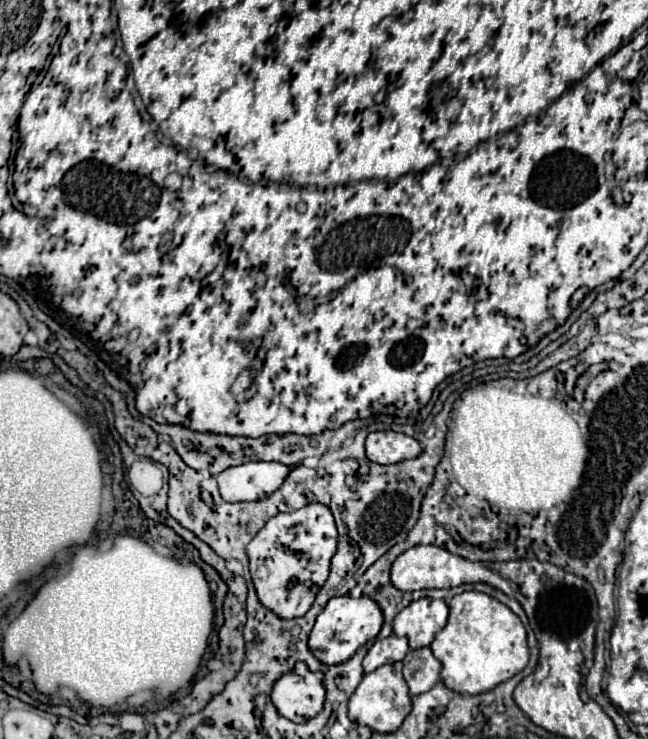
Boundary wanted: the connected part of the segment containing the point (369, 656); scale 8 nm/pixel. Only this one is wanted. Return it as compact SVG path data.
M390 635L386 639L376 639L364 657L364 671L372 673L386 663L402 661L408 655L408 651L408 641L404 641L404 637Z

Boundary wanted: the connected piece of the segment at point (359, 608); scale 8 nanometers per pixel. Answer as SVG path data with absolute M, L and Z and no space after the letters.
M366 595L332 597L328 601L328 605L324 607L324 611L318 615L316 625L310 633L308 645L318 661L324 661L326 665L344 663L344 661L348 661L348 657L352 657L356 653L358 647L362 647L366 641L374 639L380 633L382 623L384 623L384 613L374 599L370 599Z

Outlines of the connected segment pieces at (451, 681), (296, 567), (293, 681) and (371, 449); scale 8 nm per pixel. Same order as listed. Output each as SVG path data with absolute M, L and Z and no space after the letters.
M464 591L450 601L446 627L434 637L430 649L442 663L442 683L466 695L482 695L508 681L528 665L528 643L522 621L500 601L486 593Z
M320 503L268 519L246 547L250 575L260 603L280 619L298 619L306 615L330 573L330 559L336 553L336 543L338 531L334 517L330 509Z
M298 661L296 667L284 673L272 687L270 699L278 713L292 723L306 723L322 711L324 705L324 677L320 671L310 671L306 663Z
M376 431L366 437L366 457L378 465L394 465L406 459L416 459L420 453L420 443L404 433Z

